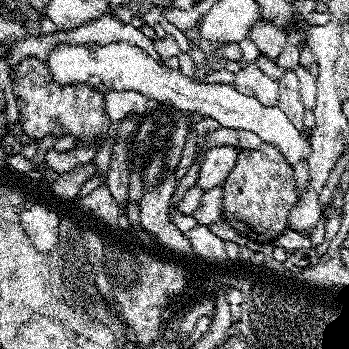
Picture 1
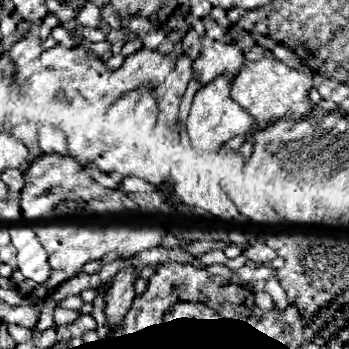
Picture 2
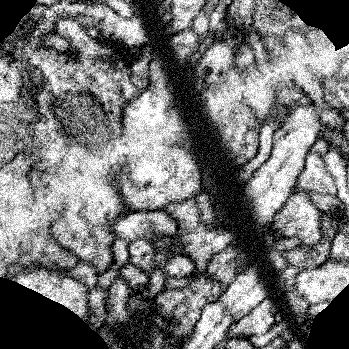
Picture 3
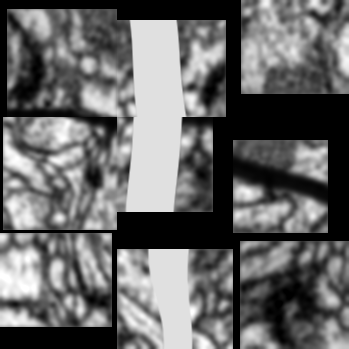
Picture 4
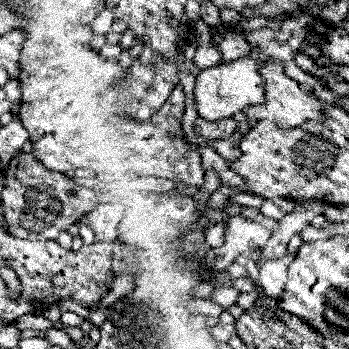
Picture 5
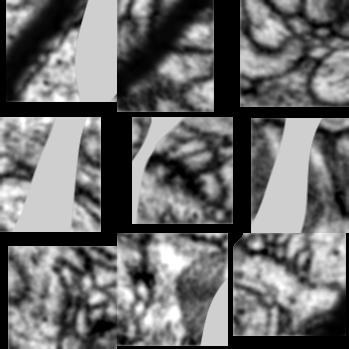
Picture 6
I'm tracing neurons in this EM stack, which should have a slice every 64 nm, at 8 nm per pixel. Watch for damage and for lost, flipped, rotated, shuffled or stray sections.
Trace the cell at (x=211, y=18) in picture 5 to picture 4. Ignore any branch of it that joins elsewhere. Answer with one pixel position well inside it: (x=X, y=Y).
(x=334, y=263)

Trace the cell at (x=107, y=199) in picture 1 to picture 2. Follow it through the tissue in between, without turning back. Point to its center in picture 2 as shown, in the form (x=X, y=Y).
(x=212, y=117)

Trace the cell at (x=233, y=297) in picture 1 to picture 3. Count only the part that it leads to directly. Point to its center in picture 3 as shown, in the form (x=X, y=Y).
(x=124, y=7)

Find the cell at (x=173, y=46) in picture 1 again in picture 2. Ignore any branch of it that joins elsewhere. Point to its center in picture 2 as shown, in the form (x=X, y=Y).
(x=27, y=133)

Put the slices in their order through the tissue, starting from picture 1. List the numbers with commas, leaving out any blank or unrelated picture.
1, 3, 4, 6, 2, 5

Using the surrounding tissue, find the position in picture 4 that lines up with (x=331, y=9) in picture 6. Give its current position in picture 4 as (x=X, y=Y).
(x=290, y=274)

